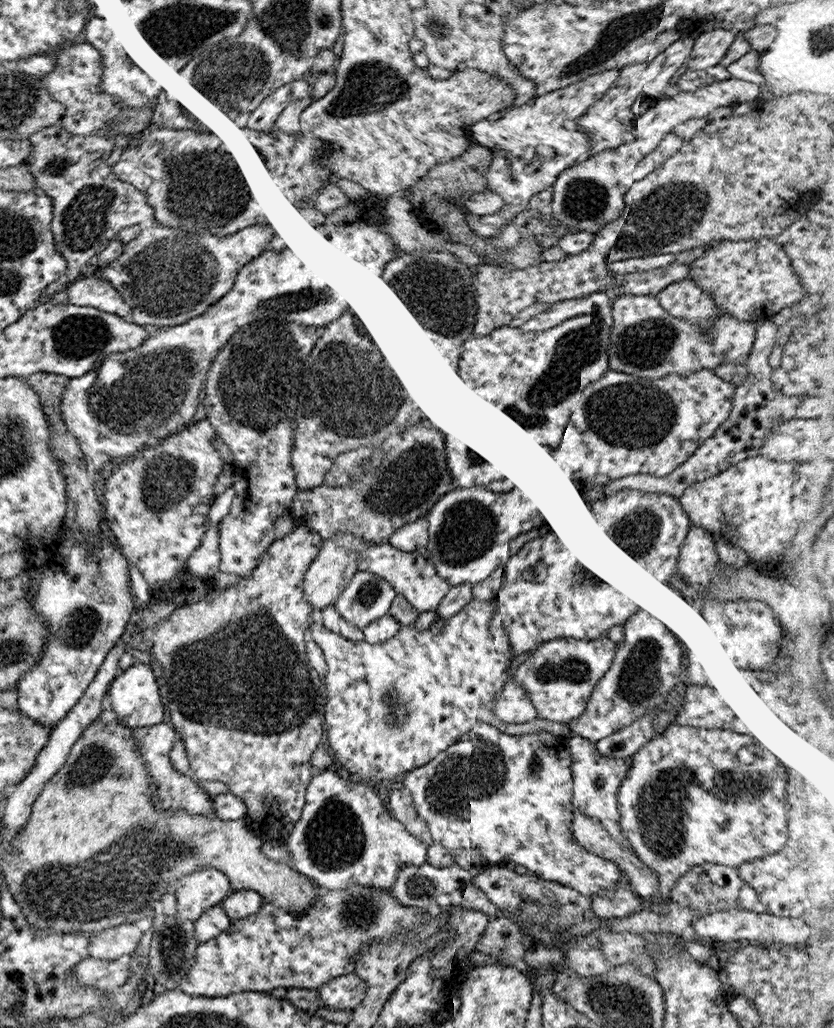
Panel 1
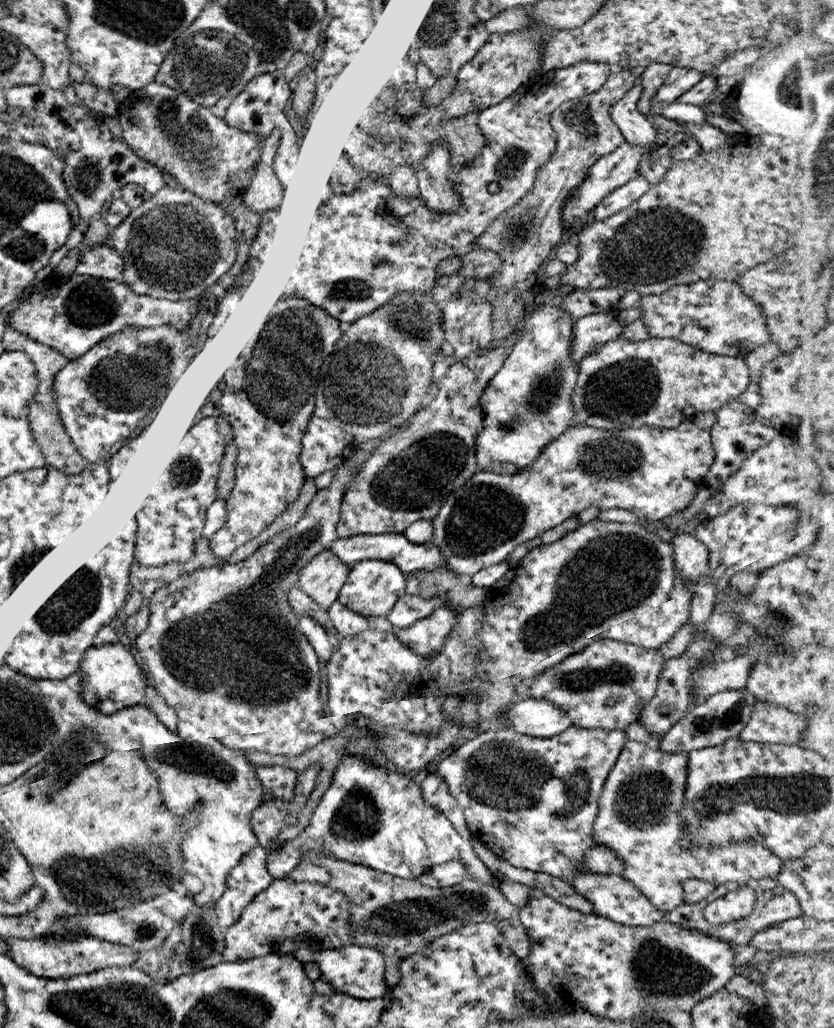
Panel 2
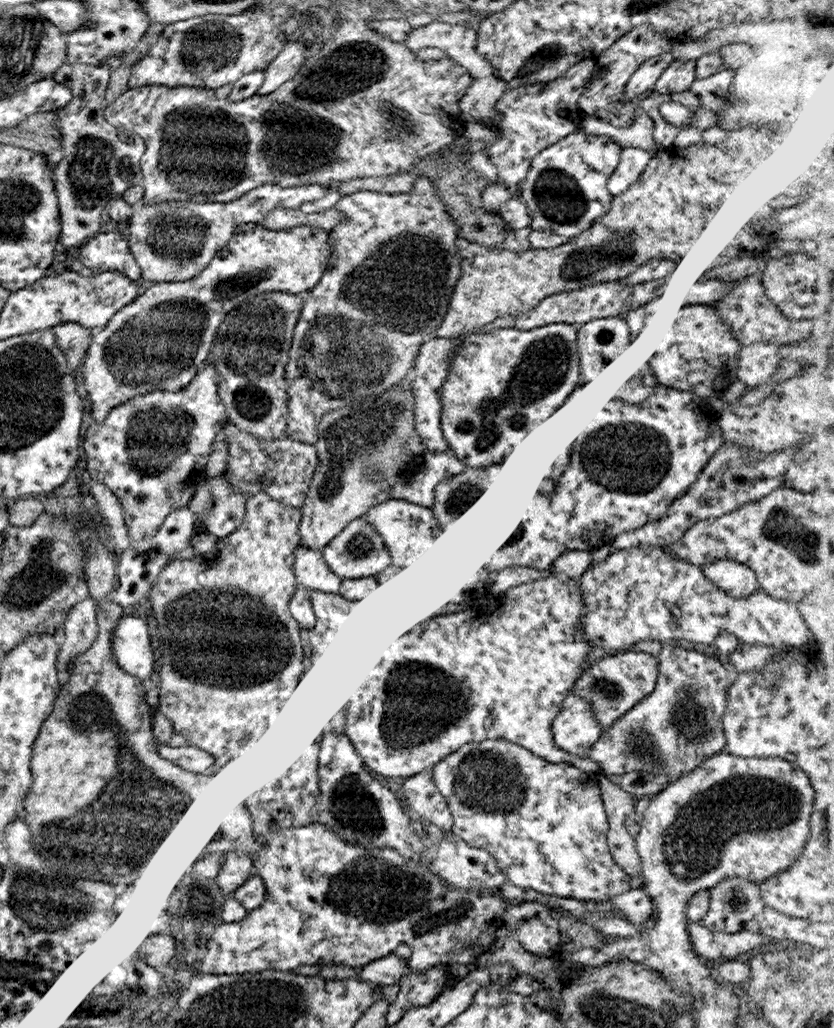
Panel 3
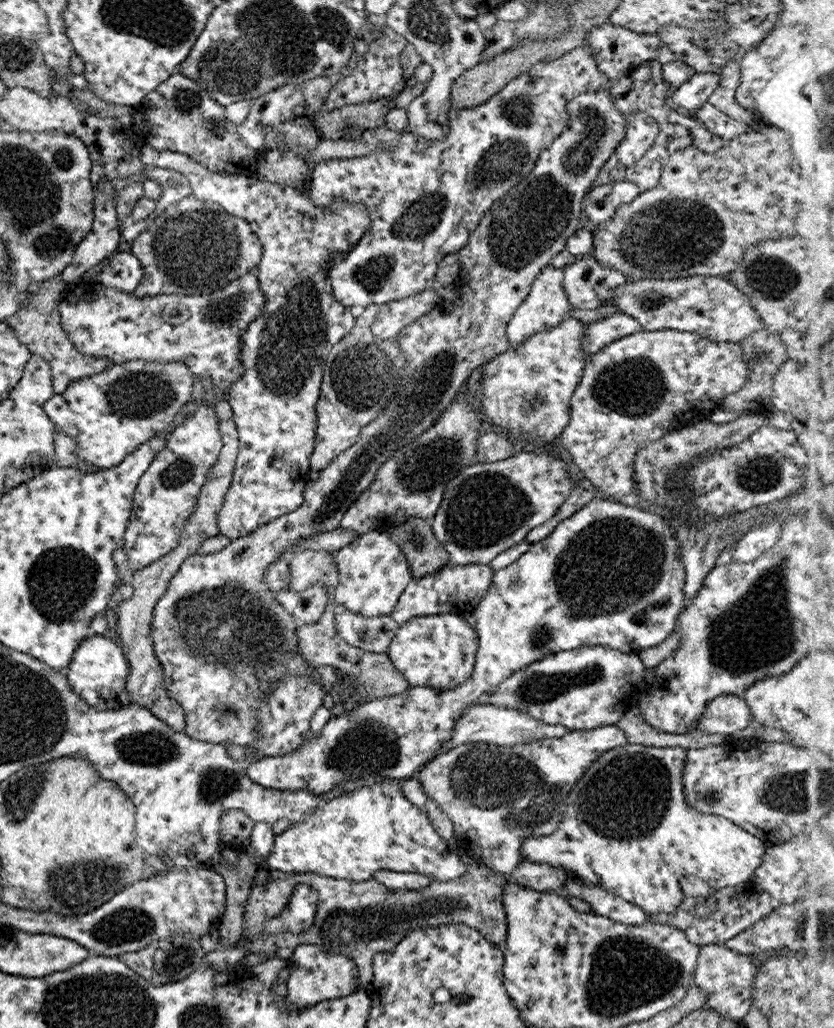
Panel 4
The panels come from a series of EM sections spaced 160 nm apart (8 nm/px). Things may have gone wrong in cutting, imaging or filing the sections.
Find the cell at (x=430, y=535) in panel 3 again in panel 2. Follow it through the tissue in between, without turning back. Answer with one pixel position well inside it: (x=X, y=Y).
(x=393, y=549)

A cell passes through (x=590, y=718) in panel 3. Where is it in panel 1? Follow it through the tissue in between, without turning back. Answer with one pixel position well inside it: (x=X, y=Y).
(x=514, y=705)

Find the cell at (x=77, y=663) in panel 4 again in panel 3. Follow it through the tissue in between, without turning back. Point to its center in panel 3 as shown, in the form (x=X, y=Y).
(x=131, y=650)

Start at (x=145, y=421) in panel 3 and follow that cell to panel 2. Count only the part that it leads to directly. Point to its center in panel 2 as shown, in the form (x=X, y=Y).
(x=172, y=493)

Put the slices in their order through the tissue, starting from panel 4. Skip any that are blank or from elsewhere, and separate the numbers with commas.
4, 2, 1, 3

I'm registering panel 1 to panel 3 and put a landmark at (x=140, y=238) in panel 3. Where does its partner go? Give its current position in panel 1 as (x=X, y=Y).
(x=130, y=281)

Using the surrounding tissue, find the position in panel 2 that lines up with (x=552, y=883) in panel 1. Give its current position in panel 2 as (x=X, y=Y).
(x=581, y=903)

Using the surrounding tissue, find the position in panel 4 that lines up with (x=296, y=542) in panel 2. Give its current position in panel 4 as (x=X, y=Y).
(x=296, y=530)

